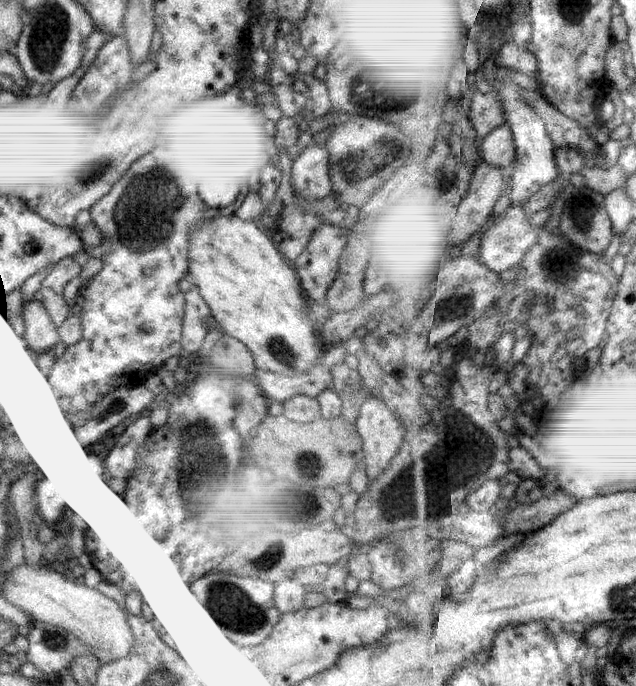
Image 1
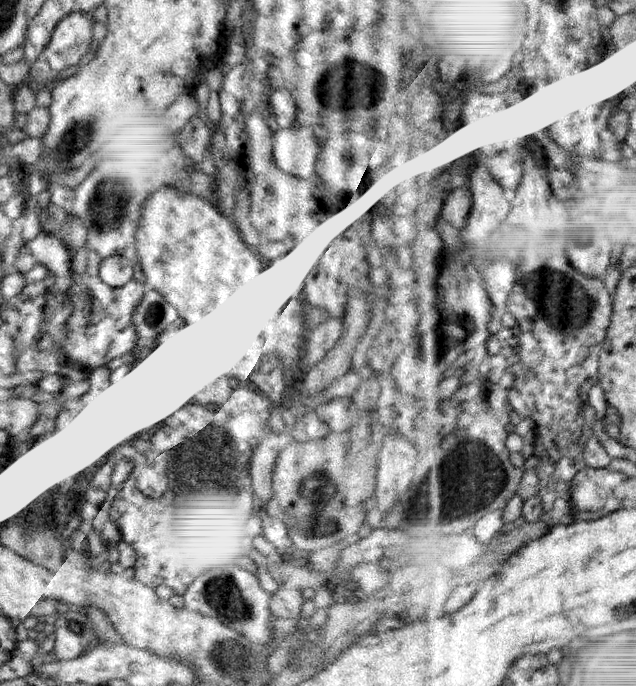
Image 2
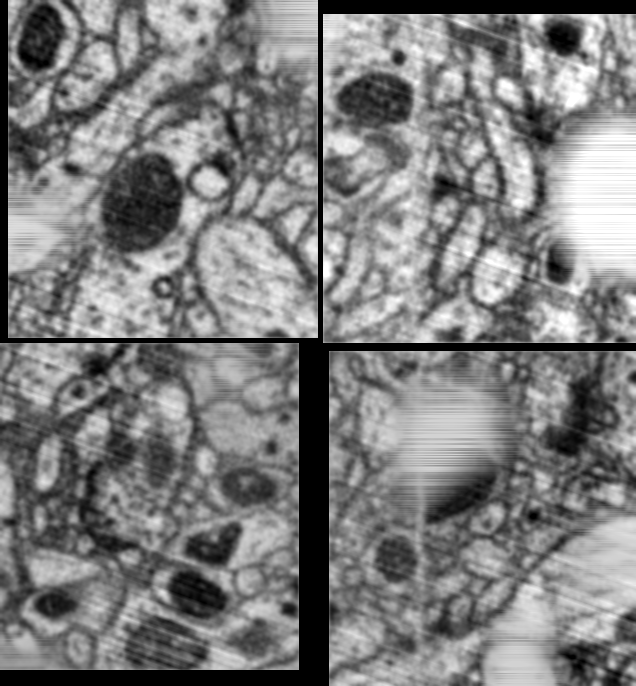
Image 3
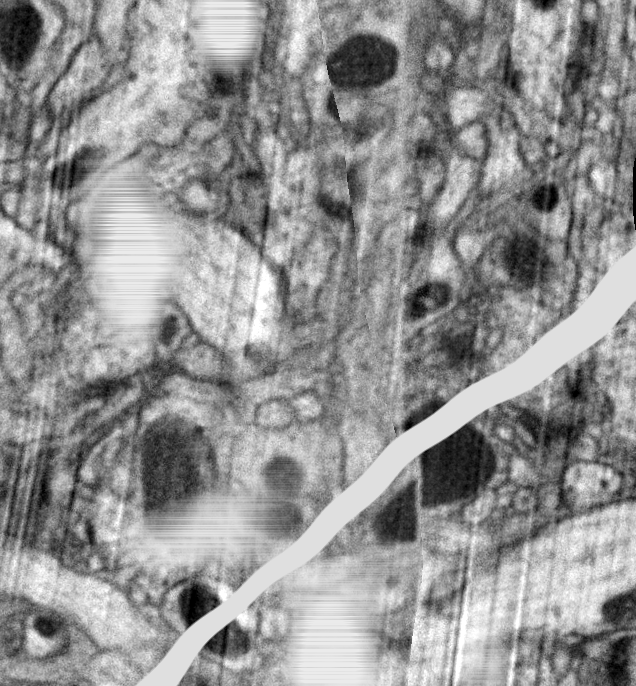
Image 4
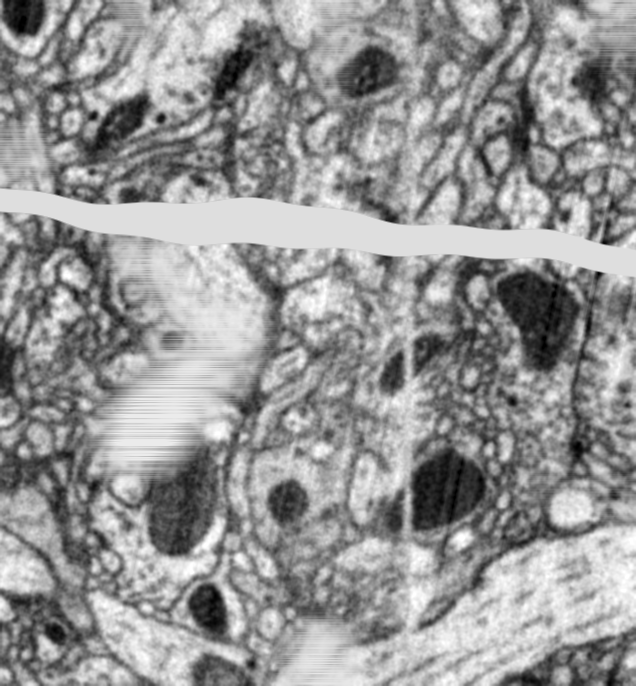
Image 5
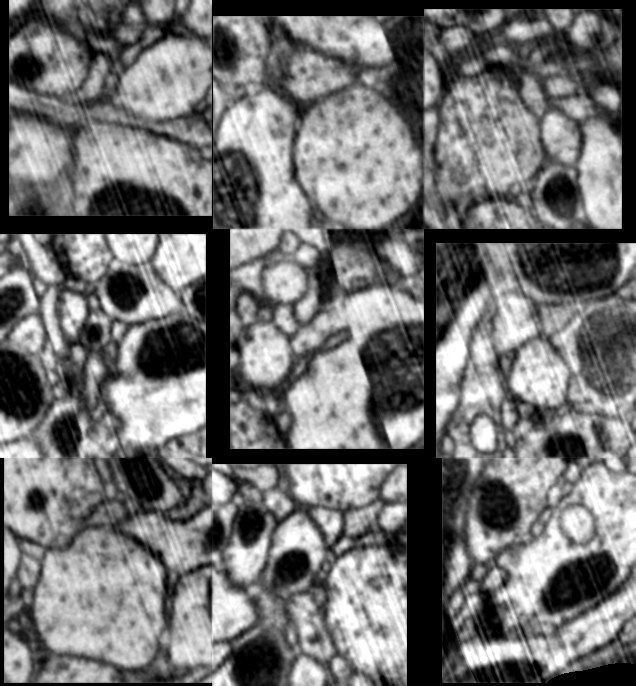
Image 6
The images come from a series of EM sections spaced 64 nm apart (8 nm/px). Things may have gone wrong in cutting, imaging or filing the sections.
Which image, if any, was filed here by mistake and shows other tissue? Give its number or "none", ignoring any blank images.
6

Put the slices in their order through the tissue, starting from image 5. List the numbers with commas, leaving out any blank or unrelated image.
5, 2, 4, 1, 3

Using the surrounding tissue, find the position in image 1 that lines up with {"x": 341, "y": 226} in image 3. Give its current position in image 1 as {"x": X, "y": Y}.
{"x": 342, "y": 220}

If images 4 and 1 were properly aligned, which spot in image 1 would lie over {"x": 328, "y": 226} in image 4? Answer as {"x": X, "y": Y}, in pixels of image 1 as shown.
{"x": 338, "y": 223}

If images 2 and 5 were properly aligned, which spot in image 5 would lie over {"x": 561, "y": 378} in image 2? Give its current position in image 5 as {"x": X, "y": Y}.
{"x": 541, "y": 385}

